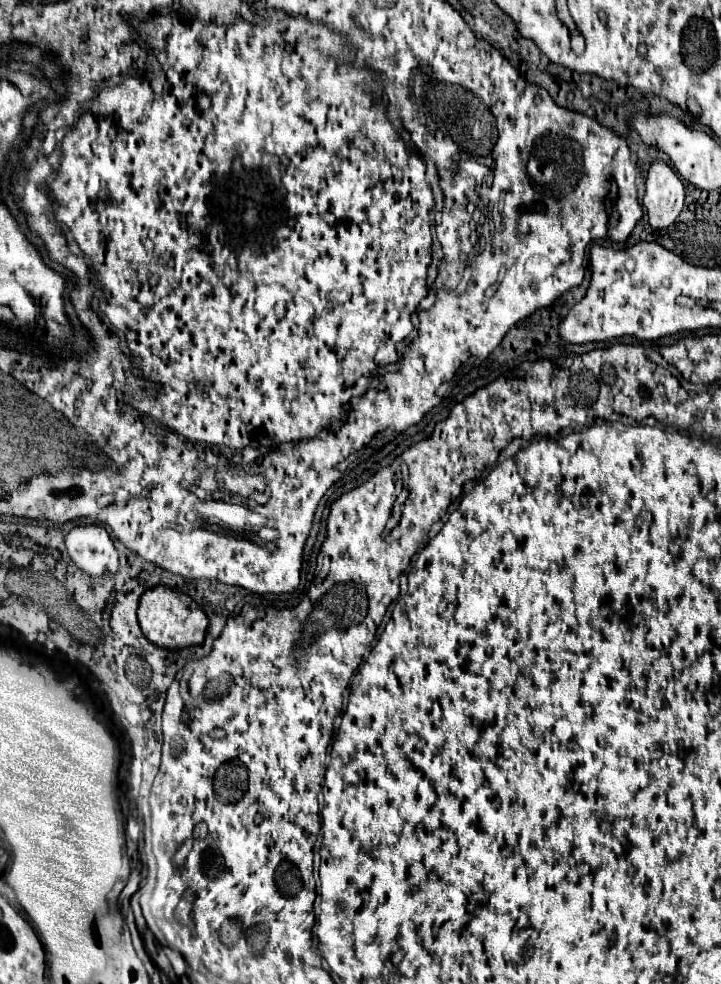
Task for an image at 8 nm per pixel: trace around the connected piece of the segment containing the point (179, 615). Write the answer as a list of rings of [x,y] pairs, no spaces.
[[[163,585],[151,587],[141,595],[137,617],[143,635],[161,649],[185,649],[185,647],[199,645],[203,643],[203,635],[207,629],[207,617],[203,609],[191,597],[167,589]]]

